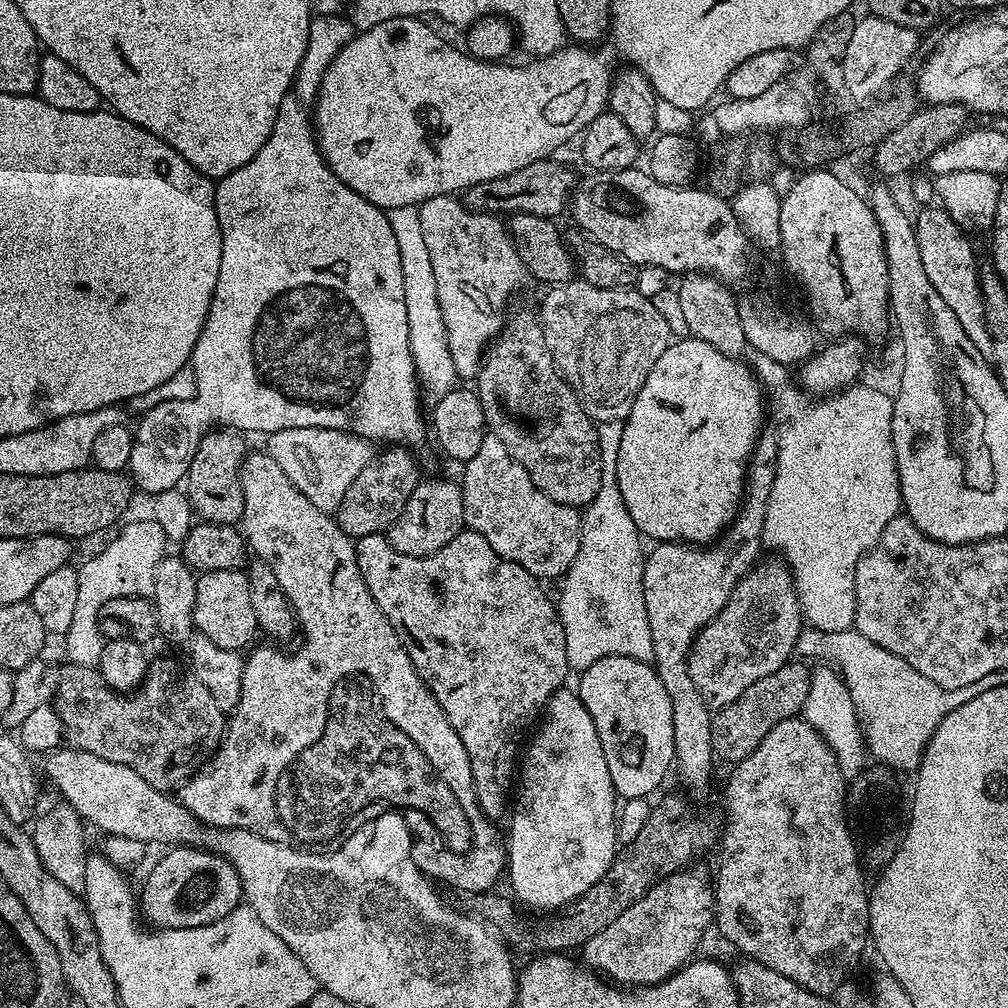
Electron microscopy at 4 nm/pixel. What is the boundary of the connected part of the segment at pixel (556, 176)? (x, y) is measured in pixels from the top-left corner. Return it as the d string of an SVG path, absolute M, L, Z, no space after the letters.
M549 158L530 162L530 166L522 166L522 170L514 170L514 174L499 176L481 184L464 189L462 202L469 212L491 212L493 214L515 214L525 212L535 216L549 218L559 217L559 212L569 207L572 193L577 187L576 176L568 168L555 164Z

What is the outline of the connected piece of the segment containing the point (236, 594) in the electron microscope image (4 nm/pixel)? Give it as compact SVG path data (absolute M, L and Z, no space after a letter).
M239 568L204 570L196 576L196 584L197 597L194 598L193 608L195 631L210 638L215 645L225 647L226 650L247 649L253 643L252 635L257 635L258 632L254 607L250 604L247 571Z

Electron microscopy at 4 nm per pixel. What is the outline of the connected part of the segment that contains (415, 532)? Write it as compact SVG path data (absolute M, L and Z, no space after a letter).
M421 479L420 485L410 494L406 506L402 506L402 514L392 523L386 535L388 544L394 550L411 556L429 556L446 542L450 542L465 527L464 507L459 483L452 480Z

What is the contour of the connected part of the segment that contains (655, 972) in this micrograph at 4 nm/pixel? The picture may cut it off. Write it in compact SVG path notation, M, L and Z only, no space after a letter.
M681 870L657 880L656 885L649 890L634 906L622 910L606 930L594 934L590 942L586 942L582 949L583 963L591 971L603 974L609 981L620 986L635 986L645 988L647 984L660 984L680 971L697 955L696 947L704 936L704 931L714 924L714 888L704 876L699 876L691 870Z

